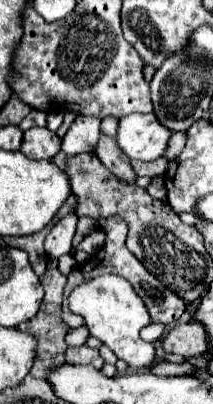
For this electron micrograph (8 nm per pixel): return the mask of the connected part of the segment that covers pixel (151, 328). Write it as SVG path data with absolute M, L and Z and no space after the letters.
M149 324L143 328L143 340L145 342L155 342L157 338L161 338L165 326L163 324Z

